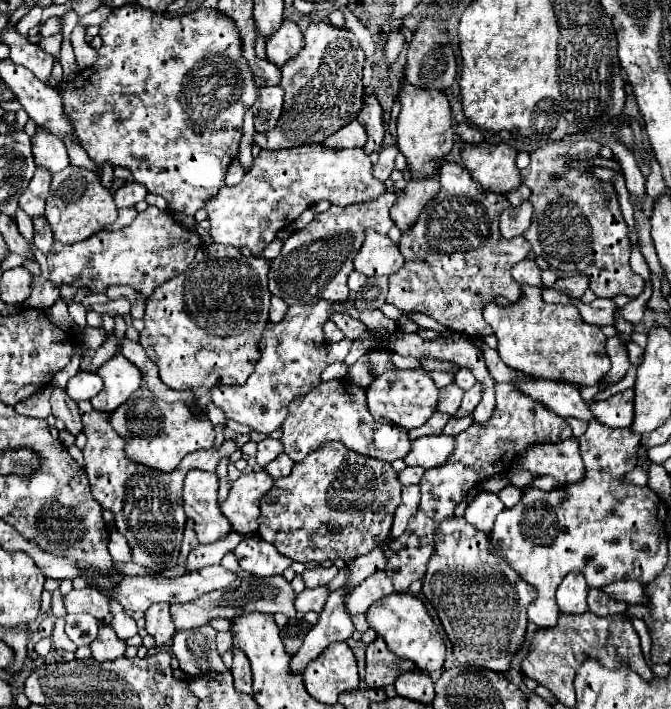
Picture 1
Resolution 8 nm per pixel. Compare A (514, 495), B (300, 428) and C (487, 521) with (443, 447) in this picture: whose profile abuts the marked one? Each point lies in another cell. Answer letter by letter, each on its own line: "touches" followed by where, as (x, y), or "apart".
A: apart
B: touches (409, 449)
C: apart

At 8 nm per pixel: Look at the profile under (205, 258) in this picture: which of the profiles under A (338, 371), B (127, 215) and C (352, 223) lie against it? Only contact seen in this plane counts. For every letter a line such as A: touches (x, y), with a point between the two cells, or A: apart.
A: apart
B: apart
C: touches (268, 279)

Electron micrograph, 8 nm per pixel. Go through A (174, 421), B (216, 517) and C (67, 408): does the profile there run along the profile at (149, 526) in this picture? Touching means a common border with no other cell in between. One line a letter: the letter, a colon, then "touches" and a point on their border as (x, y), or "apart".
A: touches (142, 464)
B: touches (184, 482)
C: touches (80, 416)

